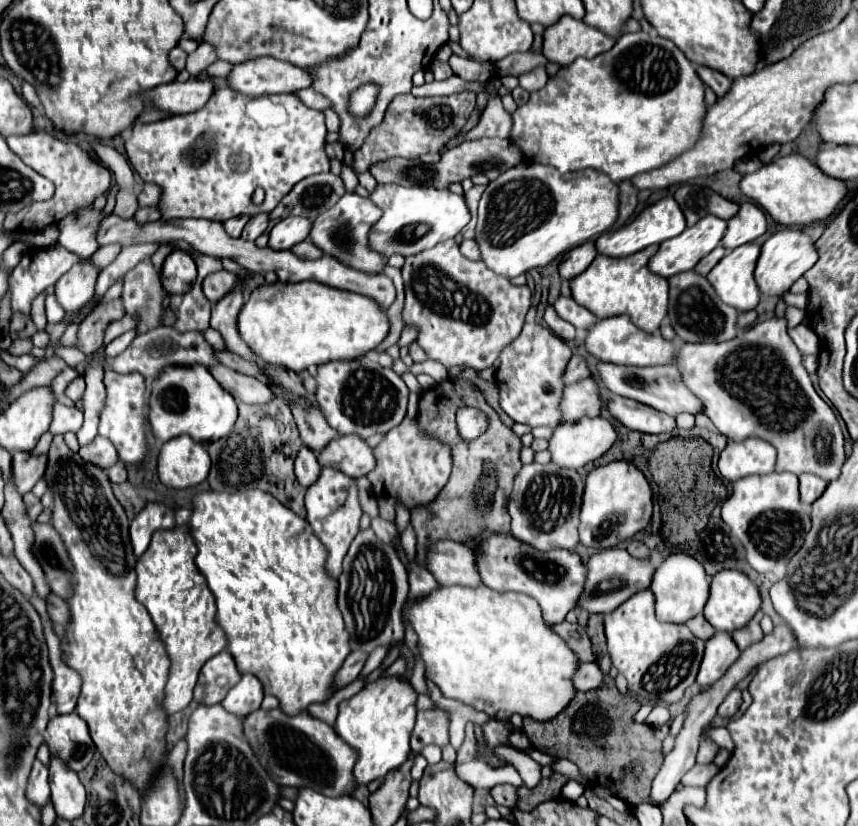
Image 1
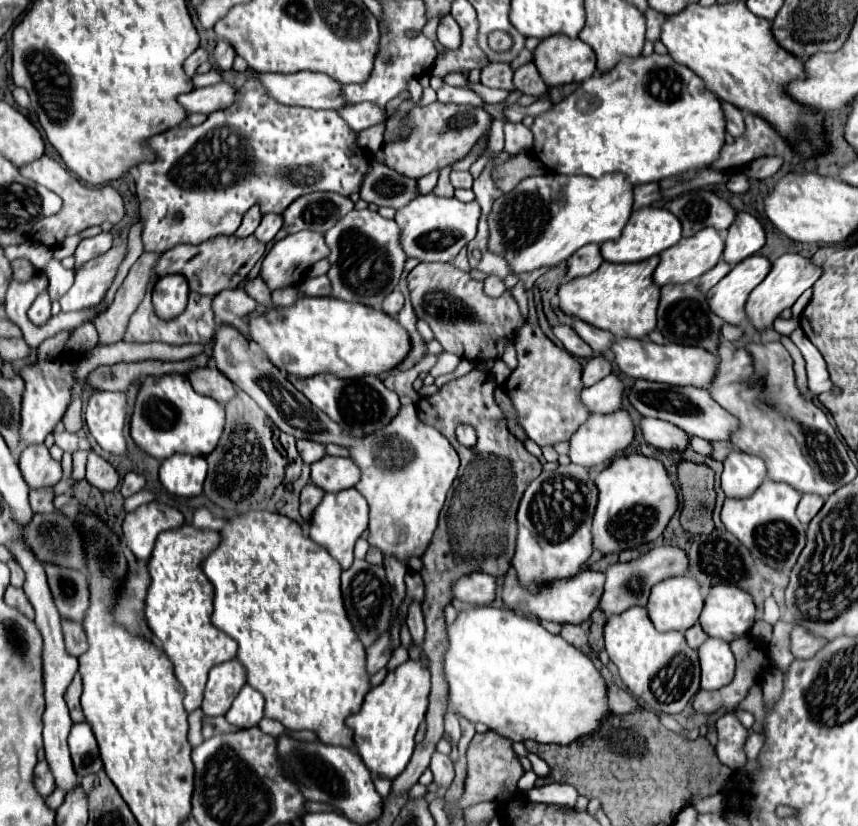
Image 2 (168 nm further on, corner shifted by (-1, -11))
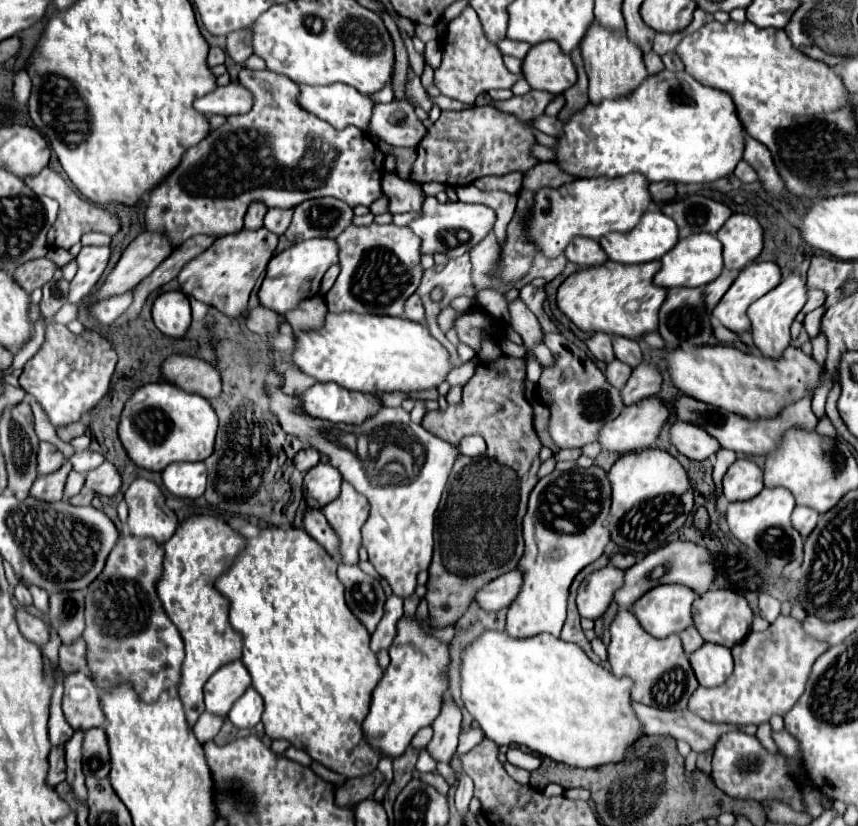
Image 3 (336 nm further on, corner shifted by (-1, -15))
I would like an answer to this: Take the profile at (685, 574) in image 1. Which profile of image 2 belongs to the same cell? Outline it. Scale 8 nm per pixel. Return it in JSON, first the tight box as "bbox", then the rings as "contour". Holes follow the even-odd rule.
{"bbox":[647,576,703,632],"contour":[[[675,576],[653,586],[647,612],[659,632],[685,632],[697,624],[703,610],[703,594],[699,582],[691,576]]]}

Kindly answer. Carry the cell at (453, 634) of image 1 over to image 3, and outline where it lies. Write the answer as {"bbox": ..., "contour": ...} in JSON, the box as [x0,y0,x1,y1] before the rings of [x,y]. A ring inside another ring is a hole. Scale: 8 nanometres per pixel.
{"bbox":[461,632,645,768],"contour":[[[485,632],[479,640],[475,640],[471,646],[465,648],[463,652],[463,666],[461,666],[461,694],[463,694],[463,702],[467,706],[467,710],[471,712],[471,716],[477,720],[477,724],[481,726],[481,730],[485,732],[485,736],[489,740],[493,740],[497,746],[509,746],[509,744],[521,744],[531,748],[533,752],[547,756],[555,762],[563,762],[575,768],[597,768],[603,764],[617,764],[621,760],[625,760],[627,750],[645,734],[641,722],[637,720],[633,706],[631,706],[631,688],[633,688],[633,680],[629,676],[613,676],[609,670],[605,670],[603,666],[595,664],[593,660],[589,660],[589,656],[571,642],[561,642],[555,636],[549,634],[541,634],[541,636],[533,636],[533,638],[525,638],[525,640],[513,640],[511,636],[505,636],[505,632]]]}

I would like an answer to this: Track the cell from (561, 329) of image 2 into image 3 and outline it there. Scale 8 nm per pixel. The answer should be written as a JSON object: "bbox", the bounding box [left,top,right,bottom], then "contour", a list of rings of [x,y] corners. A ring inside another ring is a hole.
{"bbox":[587,334,615,362],"contour":[[[593,334],[587,342],[587,348],[591,350],[591,354],[601,360],[601,362],[613,362],[615,354],[613,354],[613,336],[611,334]]]}

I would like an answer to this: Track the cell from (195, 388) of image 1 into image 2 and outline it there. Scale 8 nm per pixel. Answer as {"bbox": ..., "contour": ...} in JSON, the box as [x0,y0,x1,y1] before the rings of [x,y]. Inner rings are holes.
{"bbox":[131,374,225,460],"contour":[[[165,374],[147,376],[143,380],[131,416],[131,436],[137,442],[137,446],[153,458],[165,460],[177,452],[207,456],[219,444],[223,430],[225,406],[209,396],[195,392],[187,376]]]}

